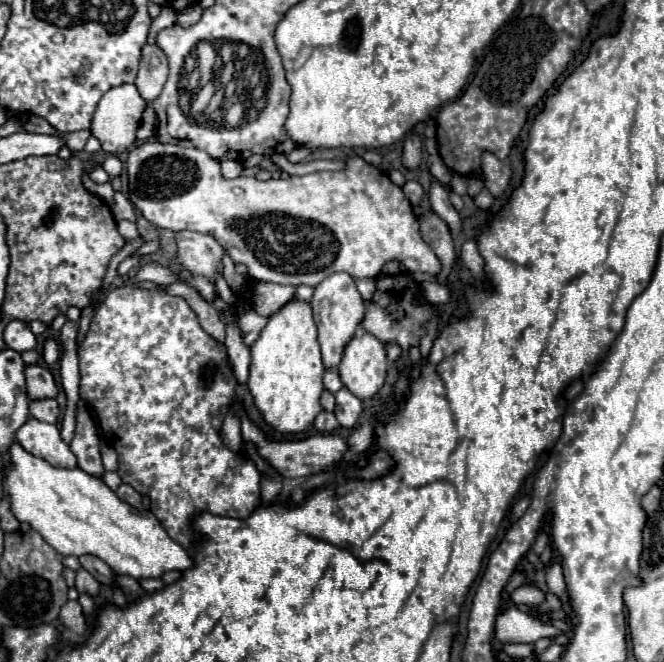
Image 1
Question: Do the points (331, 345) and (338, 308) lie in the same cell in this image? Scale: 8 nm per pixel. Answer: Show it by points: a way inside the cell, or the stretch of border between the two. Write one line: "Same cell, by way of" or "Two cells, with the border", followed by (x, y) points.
Same cell, by way of (338, 334)

